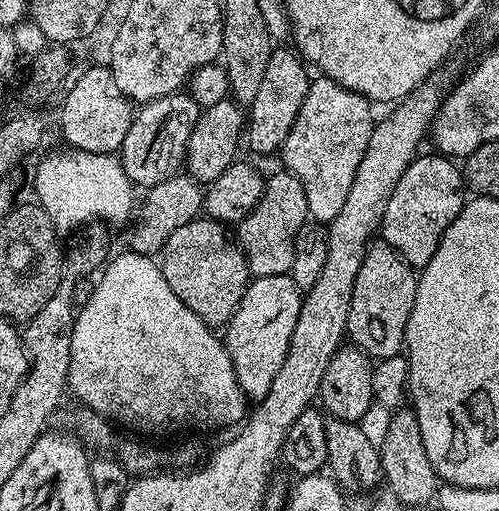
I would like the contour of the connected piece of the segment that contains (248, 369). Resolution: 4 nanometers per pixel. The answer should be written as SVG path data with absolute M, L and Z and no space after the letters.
M288 274L253 277L246 287L244 298L240 298L234 317L225 325L226 349L232 358L242 392L251 401L265 398L268 390L272 390L272 382L276 382L276 374L280 374L280 366L284 366L284 358L292 342L292 330L300 318L303 295Z

